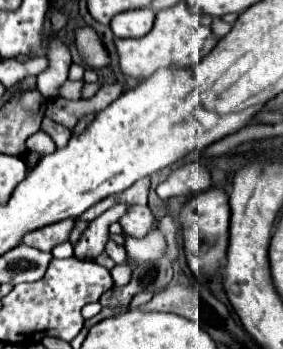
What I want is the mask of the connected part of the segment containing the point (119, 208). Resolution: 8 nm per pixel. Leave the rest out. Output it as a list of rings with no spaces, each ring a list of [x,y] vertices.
[[[115,205],[109,211],[105,211],[103,215],[99,215],[95,221],[91,221],[89,227],[85,229],[83,237],[75,245],[75,257],[97,259],[103,253],[105,243],[109,239],[109,225],[115,223],[115,221],[119,221],[119,217],[127,209],[129,209],[129,205]]]

